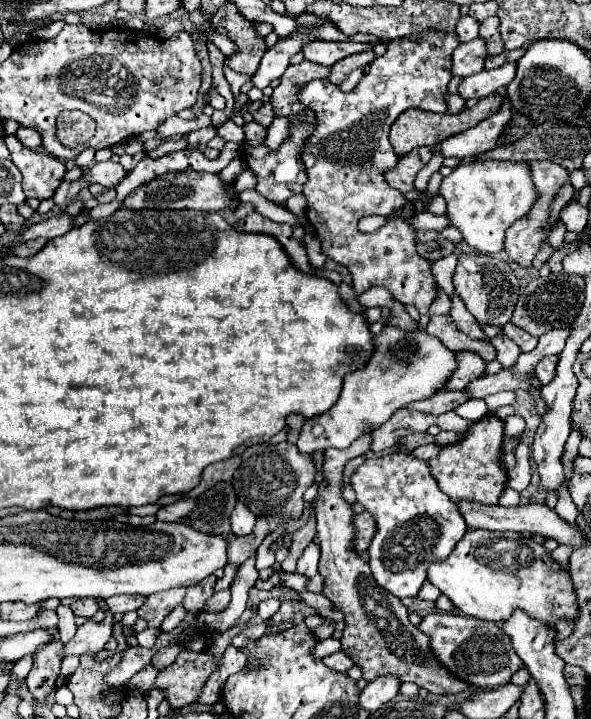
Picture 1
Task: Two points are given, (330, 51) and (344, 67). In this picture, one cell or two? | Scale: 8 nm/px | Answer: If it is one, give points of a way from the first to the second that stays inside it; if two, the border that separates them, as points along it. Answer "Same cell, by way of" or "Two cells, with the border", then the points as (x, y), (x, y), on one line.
Two cells, with the border (331, 67), (334, 64), (337, 64), (340, 60), (343, 60), (344, 58), (351, 56), (352, 54), (373, 50)

